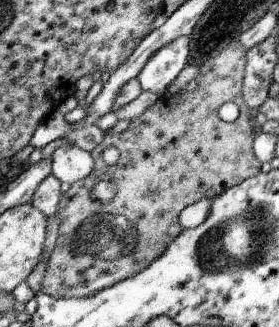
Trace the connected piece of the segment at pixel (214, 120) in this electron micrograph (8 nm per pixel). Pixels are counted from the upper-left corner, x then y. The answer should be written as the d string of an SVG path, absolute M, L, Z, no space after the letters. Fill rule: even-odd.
M238 40L230 42L215 58L206 60L201 66L201 74L197 77L198 89L194 92L179 92L167 98L161 94L155 104L148 106L130 122L127 130L116 135L104 135L100 144L90 152L94 158L94 169L89 179L74 182L62 194L58 212L61 223L56 245L42 278L43 292L54 299L90 297L101 289L109 289L116 282L142 272L157 257L161 257L171 241L182 232L178 216L188 203L214 199L224 190L259 172L261 162L253 152L258 130L251 120L251 109L242 97L247 51ZM225 102L233 102L240 108L240 115L233 122L225 122L218 117L218 108ZM110 146L115 146L120 152L117 163L113 165L107 165L102 157L103 150ZM99 181L115 183L116 193L112 201L102 203L91 198L92 188Z

